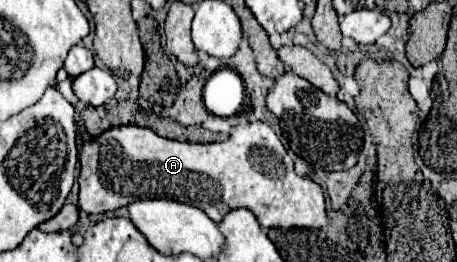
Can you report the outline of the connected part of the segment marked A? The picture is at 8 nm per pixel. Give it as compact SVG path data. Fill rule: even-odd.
M244 40L238 48L238 52L224 60L224 66L234 68L246 84L250 104L252 104L252 118L262 122L252 124L240 124L234 126L230 132L230 138L220 144L194 144L194 142L178 142L170 138L162 138L150 128L142 126L118 126L110 128L104 134L96 136L94 140L88 140L82 146L80 152L80 208L88 214L102 214L108 210L118 210L122 206L132 204L134 200L146 200L146 198L168 198L178 200L182 204L196 206L204 210L214 222L220 222L230 210L236 208L248 208L260 222L262 228L324 228L328 224L326 218L326 206L324 206L324 192L322 188L312 182L308 176L298 176L294 172L294 162L290 158L286 148L282 146L276 132L278 118L266 108L266 94L268 88L264 84L262 74L256 68L256 60L252 54L250 44ZM112 138L120 144L120 150L112 150Z

